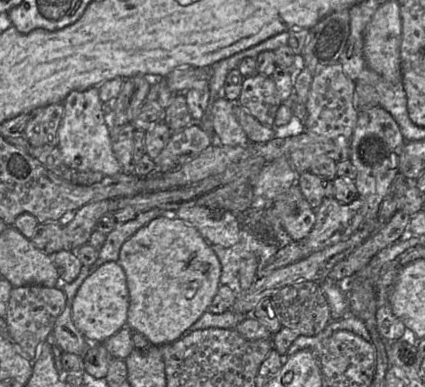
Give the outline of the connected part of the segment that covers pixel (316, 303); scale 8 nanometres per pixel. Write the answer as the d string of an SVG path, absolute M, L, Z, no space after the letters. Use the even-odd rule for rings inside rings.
M298 281L277 291L270 302L282 327L298 335L314 336L331 321L320 282Z

